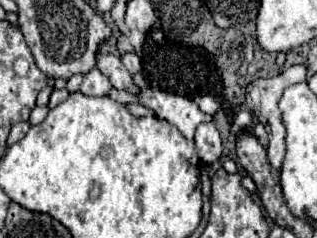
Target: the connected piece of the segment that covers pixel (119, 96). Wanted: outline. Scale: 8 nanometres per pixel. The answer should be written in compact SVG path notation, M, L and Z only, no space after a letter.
M146 87L140 89L137 94L130 94L125 90L113 88L109 92L109 96L115 102L121 102L121 104L143 104L143 106L155 110L159 114L159 118L177 126L179 132L187 140L193 140L195 126L199 126L201 122L211 120L211 116L203 114L197 108L197 104L191 102L189 98L183 98L179 94L169 94L169 92L163 90L152 90L152 88Z

